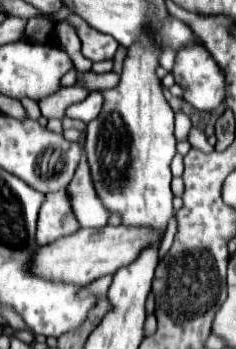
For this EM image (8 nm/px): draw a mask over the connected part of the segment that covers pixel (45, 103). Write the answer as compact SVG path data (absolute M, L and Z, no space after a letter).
M70 86L70 88L62 88L60 92L56 92L52 96L42 98L38 104L40 104L42 116L46 116L46 118L62 118L62 112L70 104L82 102L82 100L86 100L86 96L88 96L88 90L86 88Z

